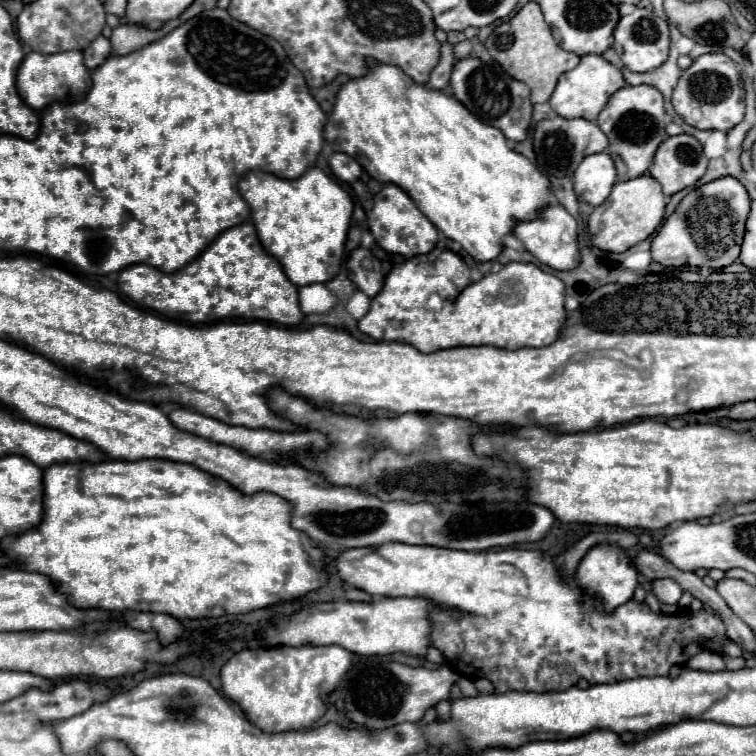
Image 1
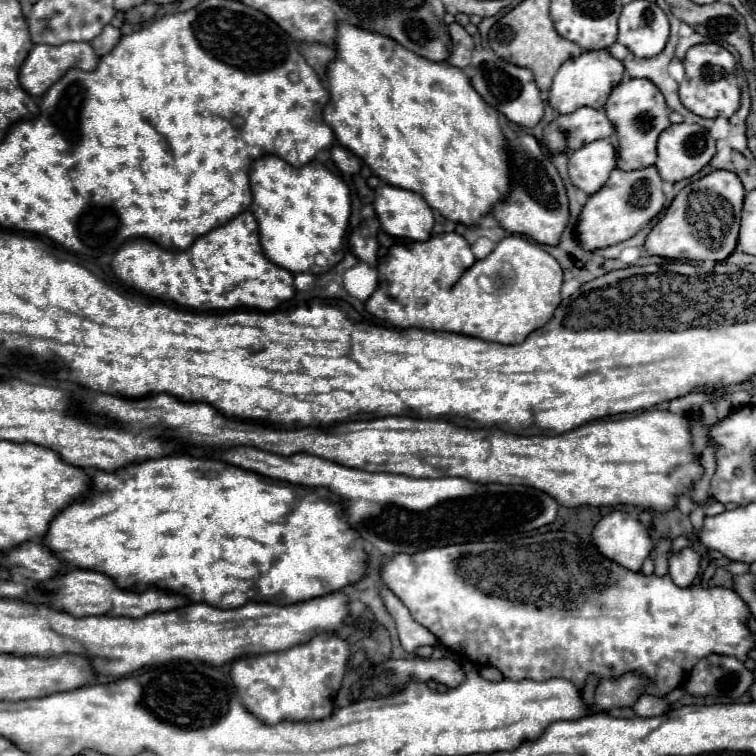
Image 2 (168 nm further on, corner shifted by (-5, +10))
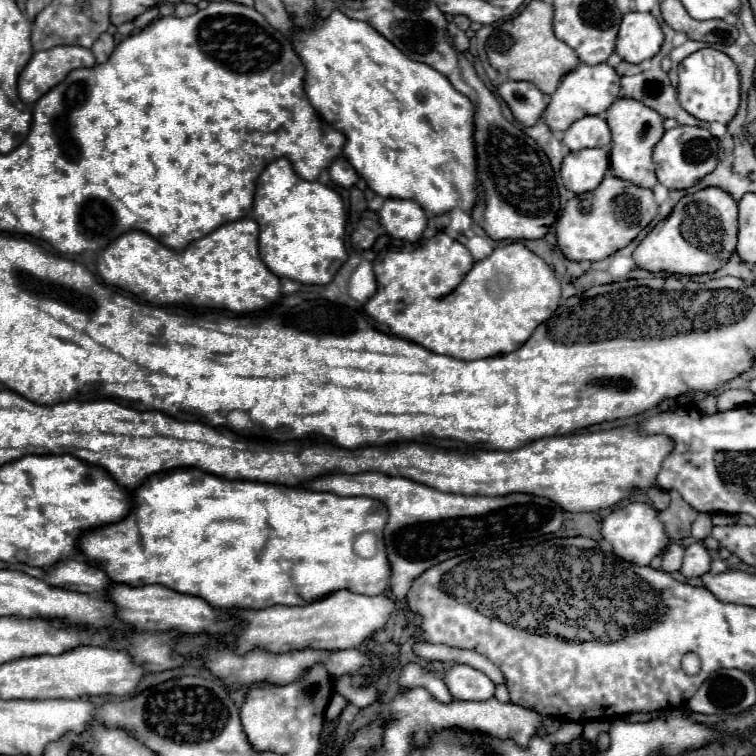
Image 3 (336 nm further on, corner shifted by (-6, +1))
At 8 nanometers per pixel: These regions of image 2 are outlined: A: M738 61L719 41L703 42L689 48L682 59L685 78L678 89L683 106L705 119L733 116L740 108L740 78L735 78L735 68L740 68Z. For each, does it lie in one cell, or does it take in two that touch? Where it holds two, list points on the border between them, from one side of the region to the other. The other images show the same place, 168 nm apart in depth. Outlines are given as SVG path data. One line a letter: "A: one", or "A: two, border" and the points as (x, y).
A: one

